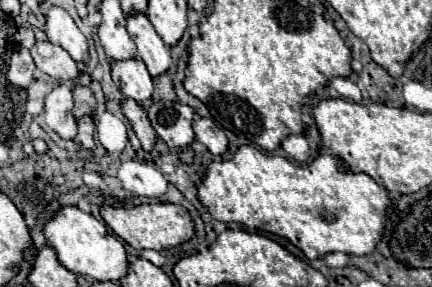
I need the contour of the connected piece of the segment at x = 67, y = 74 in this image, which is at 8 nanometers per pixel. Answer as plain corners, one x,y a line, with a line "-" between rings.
37,41
33,47
31,47
31,57
35,59
35,65
47,73
49,77
57,79
57,81
73,81
79,77
79,69
77,69
77,63
71,59
71,55
49,43
49,41

